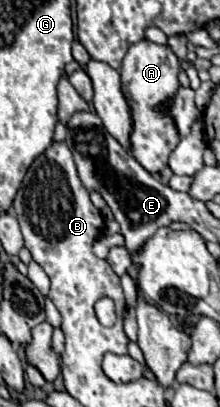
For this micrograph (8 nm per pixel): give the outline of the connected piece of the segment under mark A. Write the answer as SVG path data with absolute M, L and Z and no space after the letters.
M140 40L134 44L124 60L122 60L122 72L120 82L124 96L132 98L130 110L132 110L132 134L130 134L130 154L150 172L158 174L168 164L170 152L178 146L178 130L174 128L174 120L170 120L170 104L174 100L174 94L180 88L178 82L180 62L174 56L174 52L168 46L154 44L150 40Z

